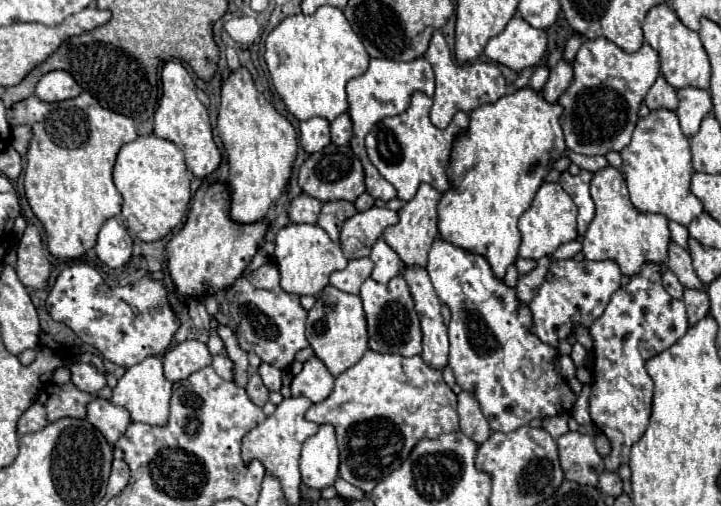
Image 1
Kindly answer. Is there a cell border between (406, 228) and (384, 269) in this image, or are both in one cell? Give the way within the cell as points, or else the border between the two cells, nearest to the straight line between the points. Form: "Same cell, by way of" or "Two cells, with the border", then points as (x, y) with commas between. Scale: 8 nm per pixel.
Two cells, with the border (382, 238), (397, 253), (404, 266)

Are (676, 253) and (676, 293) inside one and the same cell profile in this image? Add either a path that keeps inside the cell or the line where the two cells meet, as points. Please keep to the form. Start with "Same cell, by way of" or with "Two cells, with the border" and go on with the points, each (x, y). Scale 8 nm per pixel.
Two cells, with the border (663, 269), (672, 271), (677, 276), (677, 279), (679, 279), (679, 283), (681, 283), (681, 285), (683, 285), (683, 287), (686, 288)

